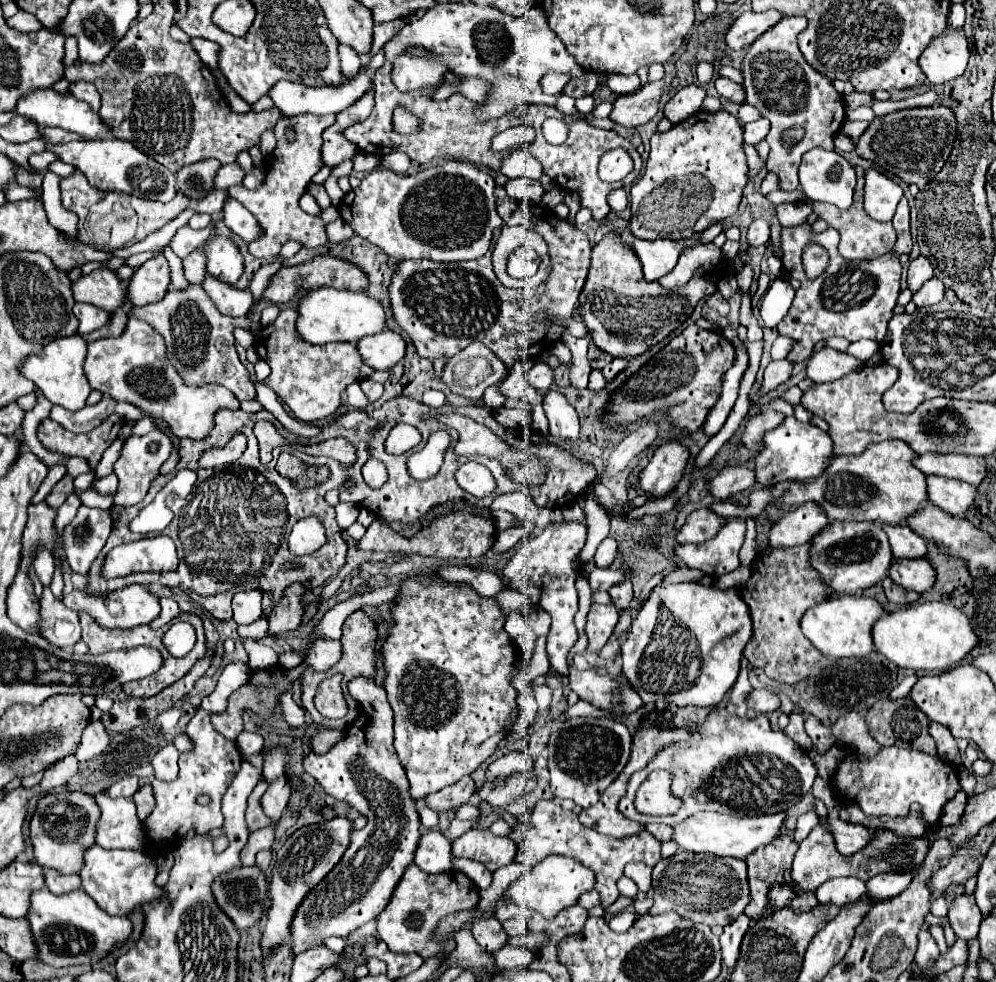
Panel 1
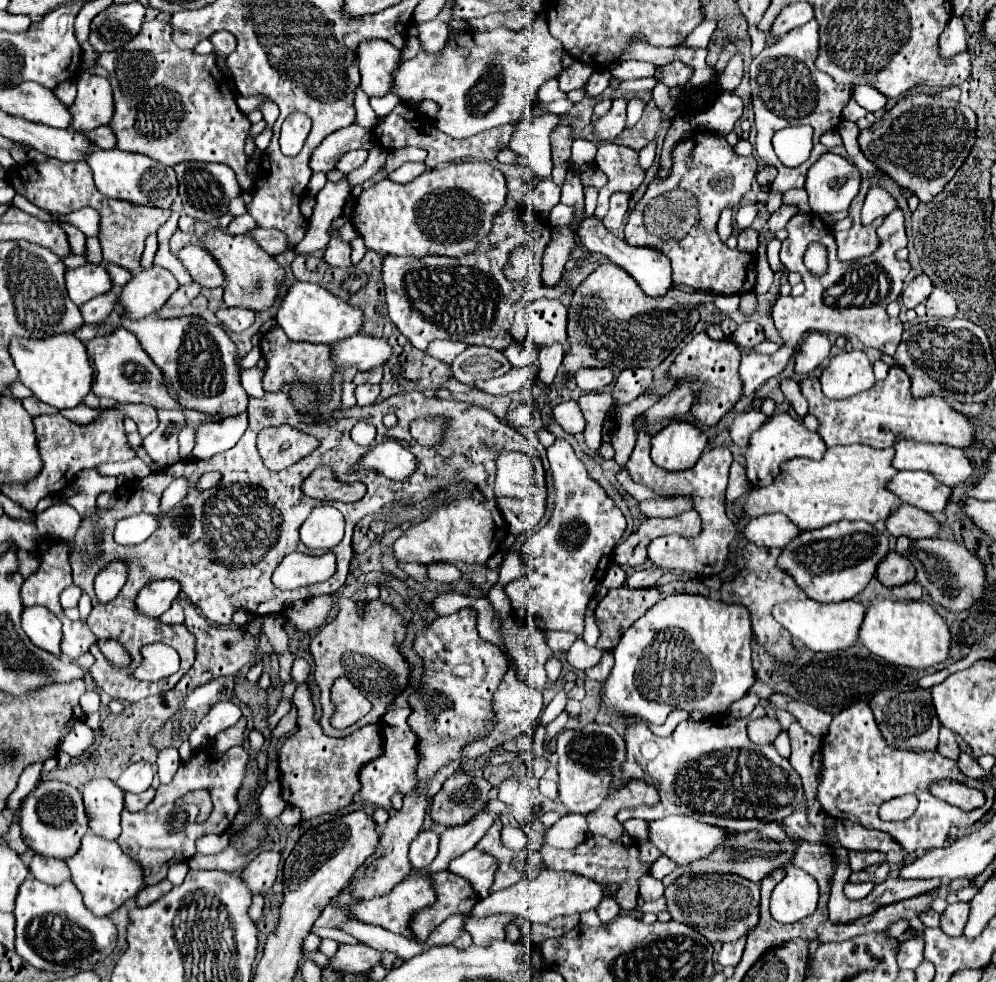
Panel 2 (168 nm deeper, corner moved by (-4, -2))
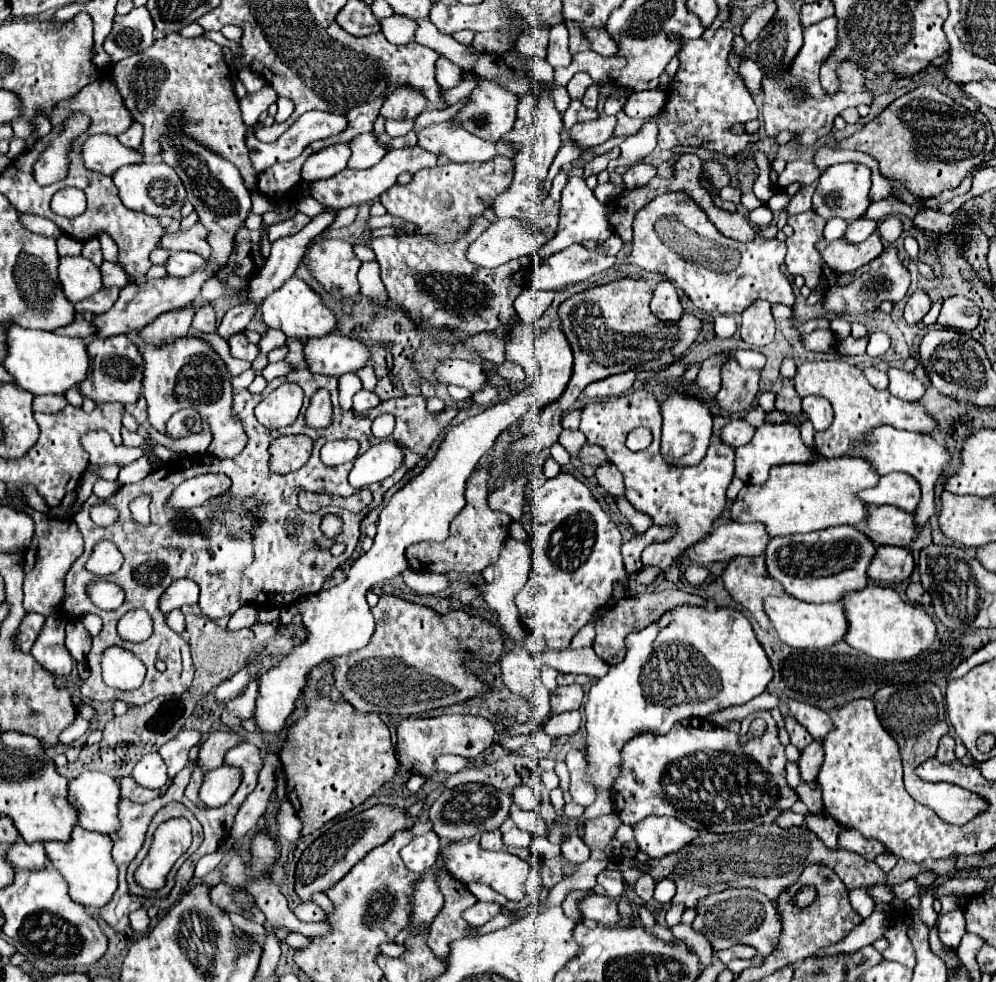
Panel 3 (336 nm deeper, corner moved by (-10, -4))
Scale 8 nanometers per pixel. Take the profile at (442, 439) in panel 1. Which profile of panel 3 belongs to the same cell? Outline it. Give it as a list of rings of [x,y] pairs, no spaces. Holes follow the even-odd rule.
[[[379,442],[355,458],[349,484],[361,490],[373,482],[381,482],[401,468],[403,458],[403,450],[397,442]]]

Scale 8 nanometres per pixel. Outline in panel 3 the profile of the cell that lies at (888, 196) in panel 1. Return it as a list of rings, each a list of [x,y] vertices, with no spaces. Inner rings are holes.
[[[859,218],[853,224],[849,224],[849,228],[845,232],[845,238],[849,242],[863,242],[871,232],[875,232],[875,222],[867,220],[867,218]]]

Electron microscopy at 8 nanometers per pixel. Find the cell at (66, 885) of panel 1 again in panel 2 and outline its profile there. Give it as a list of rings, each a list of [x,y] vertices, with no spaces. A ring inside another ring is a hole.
[[[35,854],[33,860],[29,862],[29,872],[31,876],[47,884],[61,884],[69,880],[69,870],[63,860],[55,860],[55,858],[39,856],[39,854]]]

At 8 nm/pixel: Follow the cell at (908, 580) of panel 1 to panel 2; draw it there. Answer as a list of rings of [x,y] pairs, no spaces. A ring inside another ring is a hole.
[[[891,550],[879,564],[877,568],[877,580],[887,586],[887,588],[893,588],[893,586],[899,586],[899,584],[907,584],[911,580],[915,580],[915,568],[913,564],[901,556],[899,552]]]

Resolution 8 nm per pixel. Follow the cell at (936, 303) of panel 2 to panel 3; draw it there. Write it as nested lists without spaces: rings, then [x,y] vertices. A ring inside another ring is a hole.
[[[949,296],[943,300],[937,322],[957,330],[973,330],[979,324],[979,310],[965,296]]]

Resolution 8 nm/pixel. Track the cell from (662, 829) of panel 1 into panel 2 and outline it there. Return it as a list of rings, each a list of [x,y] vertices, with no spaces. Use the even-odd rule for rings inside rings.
[[[627,820],[627,822],[623,822],[623,828],[629,836],[635,836],[637,842],[647,842],[649,840],[647,838],[649,828],[647,828],[647,822],[643,822],[643,820]]]

